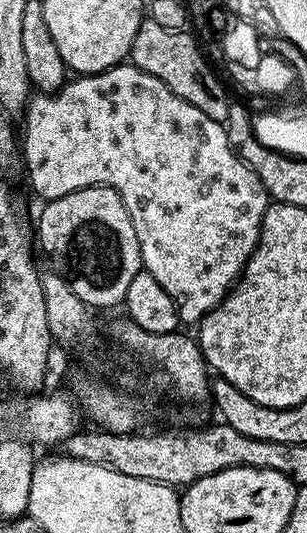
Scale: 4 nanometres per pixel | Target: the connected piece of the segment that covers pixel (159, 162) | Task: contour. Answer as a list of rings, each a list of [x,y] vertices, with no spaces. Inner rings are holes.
[[[129,63],[113,65],[111,69],[105,69],[103,73],[88,73],[75,76],[73,79],[67,80],[66,84],[63,85],[62,88],[57,89],[55,93],[35,92],[33,96],[31,96],[30,101],[26,104],[24,120],[26,120],[26,122],[24,122],[23,125],[20,125],[20,156],[24,162],[24,174],[26,173],[27,179],[30,180],[30,185],[34,188],[36,196],[42,197],[41,200],[43,202],[48,202],[60,199],[64,195],[68,195],[72,191],[83,189],[84,187],[92,187],[93,185],[107,185],[108,187],[112,187],[120,195],[120,199],[124,203],[124,207],[132,219],[132,227],[136,227],[136,239],[140,243],[140,255],[142,256],[142,269],[145,270],[145,272],[150,273],[152,279],[156,279],[156,283],[160,283],[160,287],[164,287],[164,291],[168,291],[168,295],[172,295],[172,299],[178,308],[179,322],[186,323],[186,321],[191,321],[191,323],[197,323],[201,321],[205,313],[210,313],[222,302],[223,298],[230,292],[235,282],[239,280],[242,268],[246,265],[247,258],[249,258],[251,253],[257,248],[258,235],[262,230],[262,219],[266,214],[266,207],[268,204],[268,194],[264,187],[264,183],[260,183],[256,171],[249,169],[249,167],[238,158],[238,154],[234,152],[234,148],[228,143],[228,135],[226,134],[226,127],[223,122],[217,121],[216,119],[208,119],[208,115],[204,115],[204,111],[199,111],[197,107],[192,107],[192,103],[180,99],[180,95],[176,95],[167,85],[160,83],[160,79],[156,79],[156,75],[148,75],[148,71],[140,71],[136,66]]]

